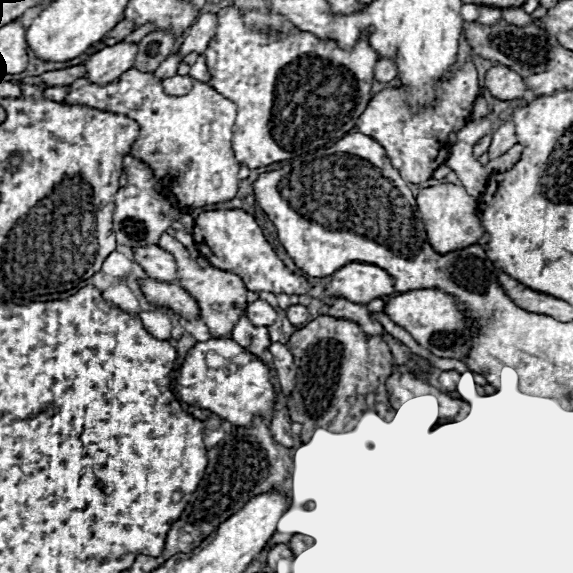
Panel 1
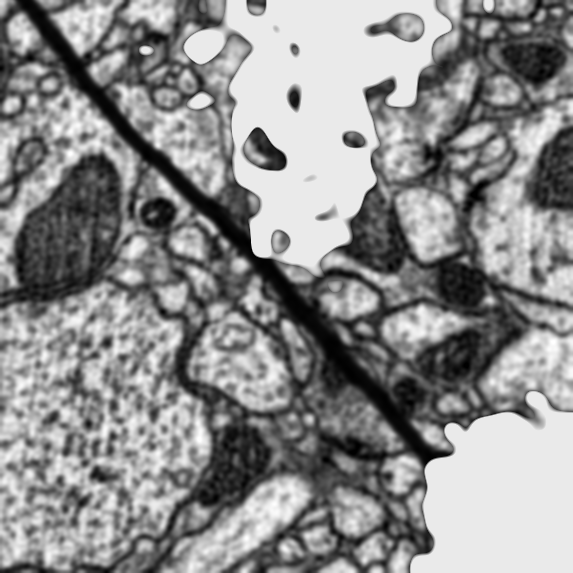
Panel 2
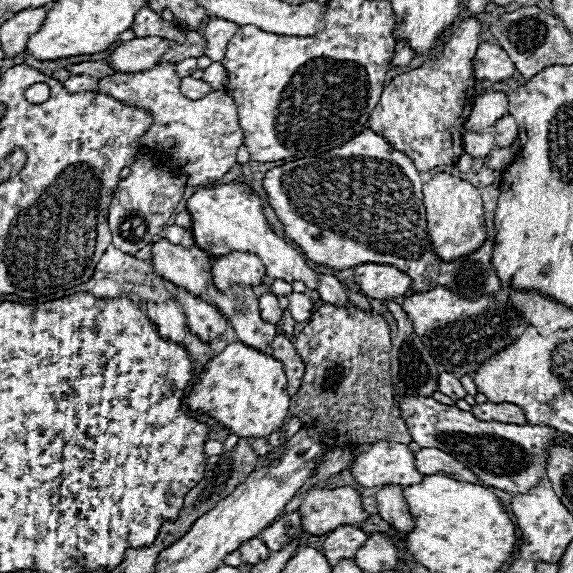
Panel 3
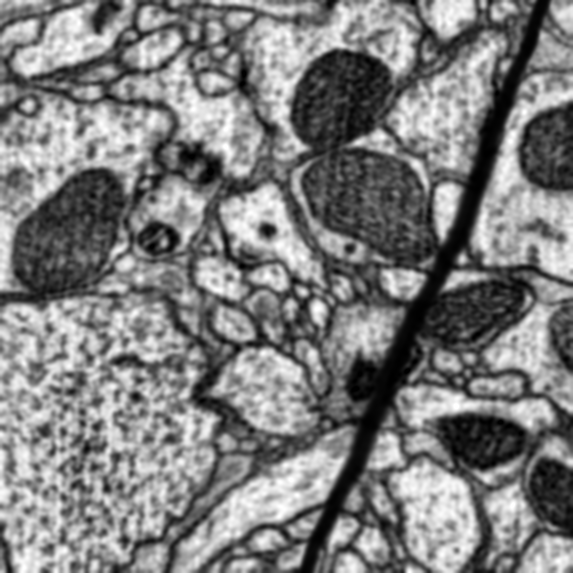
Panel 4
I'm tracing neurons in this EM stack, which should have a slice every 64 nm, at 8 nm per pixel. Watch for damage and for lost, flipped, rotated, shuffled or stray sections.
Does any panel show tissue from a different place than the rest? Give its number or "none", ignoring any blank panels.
none

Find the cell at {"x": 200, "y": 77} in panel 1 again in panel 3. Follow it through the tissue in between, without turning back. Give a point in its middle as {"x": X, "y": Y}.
{"x": 215, "y": 75}

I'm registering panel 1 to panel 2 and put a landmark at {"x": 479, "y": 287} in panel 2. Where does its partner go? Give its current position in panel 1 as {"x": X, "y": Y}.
{"x": 489, "y": 275}

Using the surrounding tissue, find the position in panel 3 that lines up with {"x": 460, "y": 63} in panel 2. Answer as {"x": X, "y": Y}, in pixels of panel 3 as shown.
{"x": 458, "y": 41}

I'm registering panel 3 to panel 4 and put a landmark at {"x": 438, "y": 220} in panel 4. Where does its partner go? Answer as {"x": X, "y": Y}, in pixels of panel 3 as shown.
{"x": 426, "y": 214}

